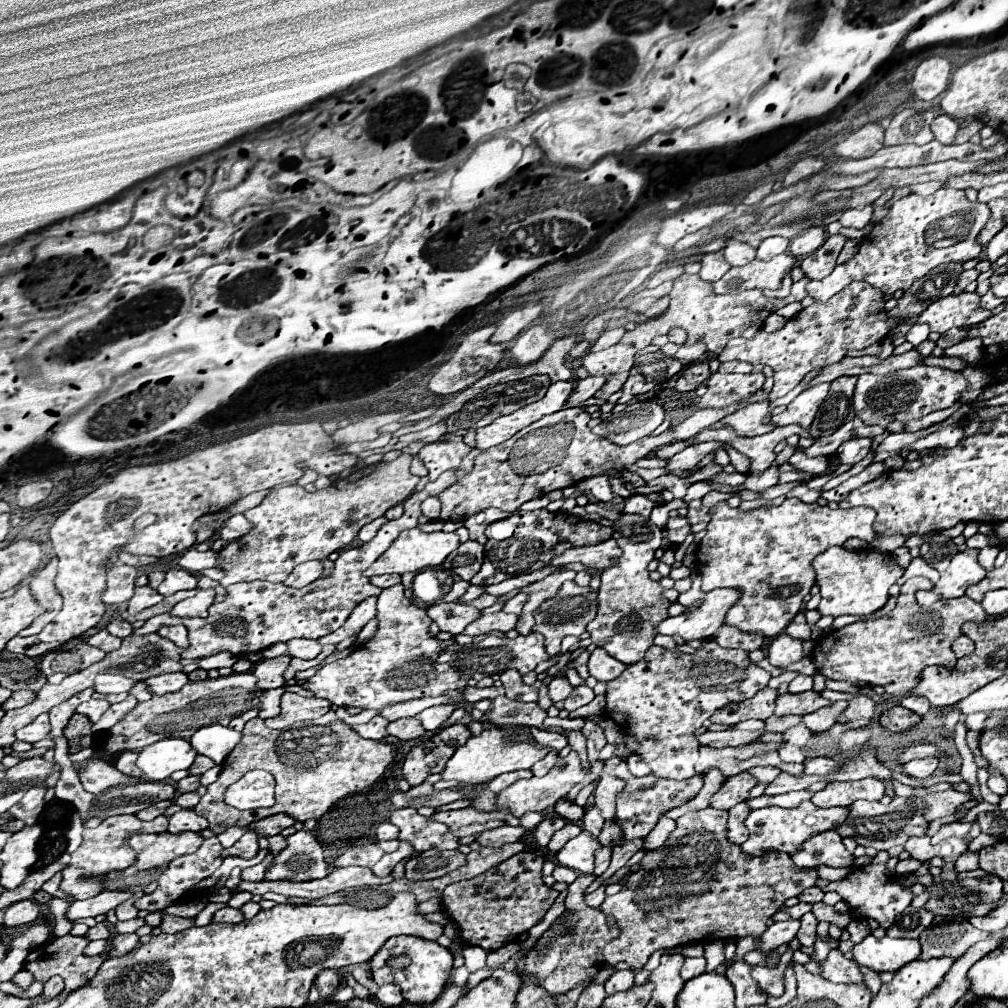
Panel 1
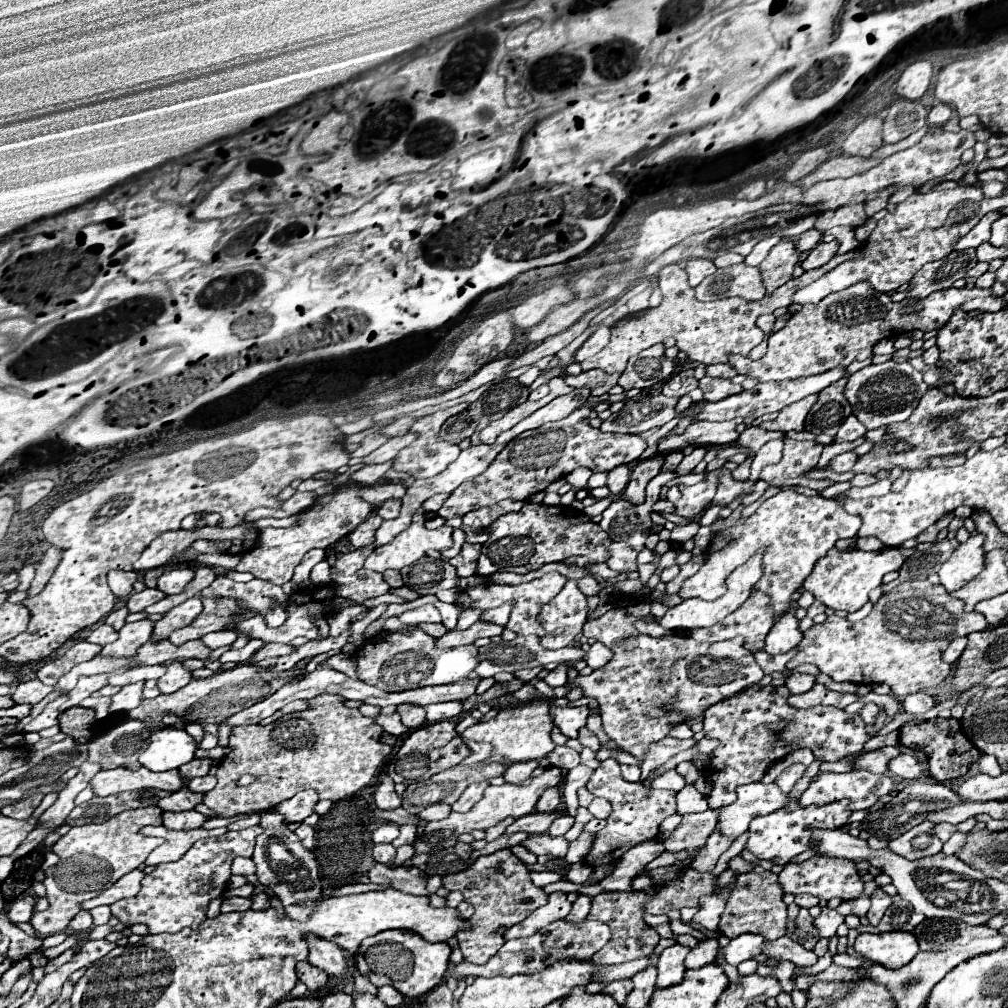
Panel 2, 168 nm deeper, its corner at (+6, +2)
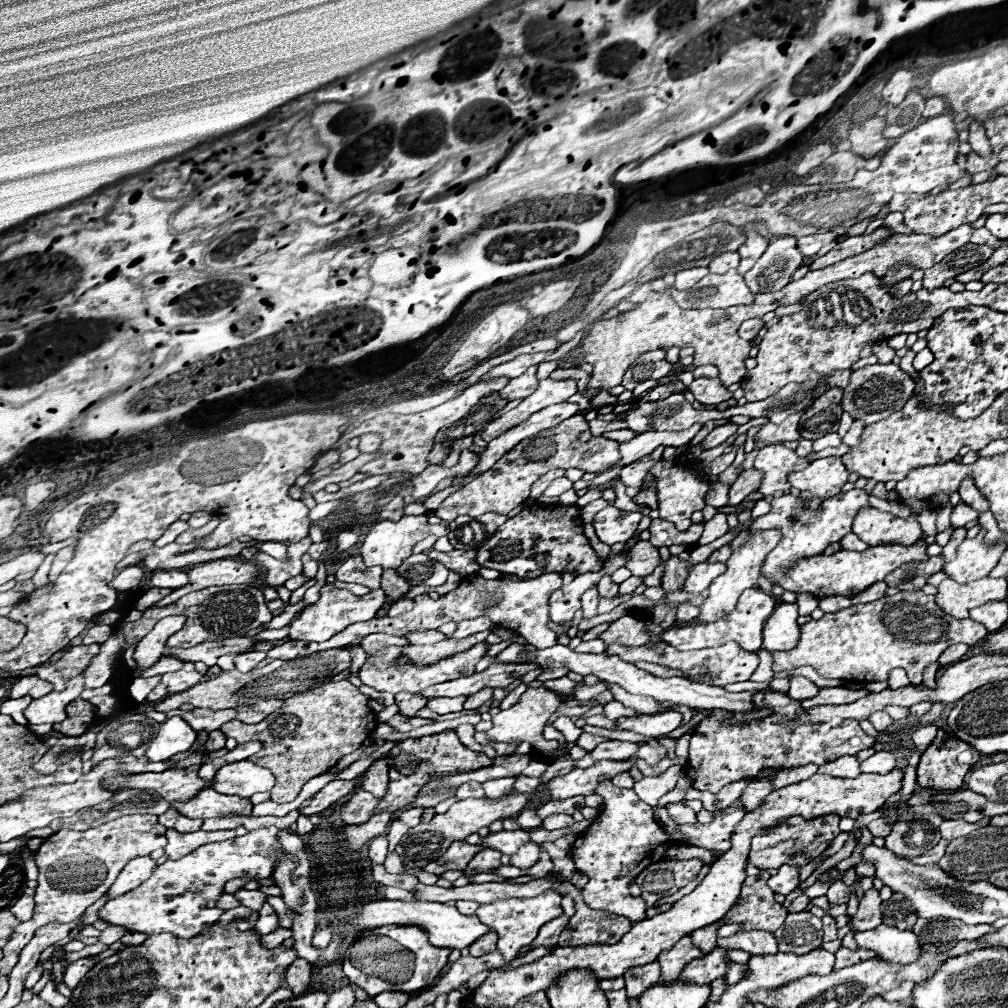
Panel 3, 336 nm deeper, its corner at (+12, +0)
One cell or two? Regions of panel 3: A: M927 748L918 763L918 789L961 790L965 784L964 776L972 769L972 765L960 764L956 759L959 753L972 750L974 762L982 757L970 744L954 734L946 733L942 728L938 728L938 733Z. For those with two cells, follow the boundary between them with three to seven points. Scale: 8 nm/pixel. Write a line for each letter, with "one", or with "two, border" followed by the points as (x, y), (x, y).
A: one

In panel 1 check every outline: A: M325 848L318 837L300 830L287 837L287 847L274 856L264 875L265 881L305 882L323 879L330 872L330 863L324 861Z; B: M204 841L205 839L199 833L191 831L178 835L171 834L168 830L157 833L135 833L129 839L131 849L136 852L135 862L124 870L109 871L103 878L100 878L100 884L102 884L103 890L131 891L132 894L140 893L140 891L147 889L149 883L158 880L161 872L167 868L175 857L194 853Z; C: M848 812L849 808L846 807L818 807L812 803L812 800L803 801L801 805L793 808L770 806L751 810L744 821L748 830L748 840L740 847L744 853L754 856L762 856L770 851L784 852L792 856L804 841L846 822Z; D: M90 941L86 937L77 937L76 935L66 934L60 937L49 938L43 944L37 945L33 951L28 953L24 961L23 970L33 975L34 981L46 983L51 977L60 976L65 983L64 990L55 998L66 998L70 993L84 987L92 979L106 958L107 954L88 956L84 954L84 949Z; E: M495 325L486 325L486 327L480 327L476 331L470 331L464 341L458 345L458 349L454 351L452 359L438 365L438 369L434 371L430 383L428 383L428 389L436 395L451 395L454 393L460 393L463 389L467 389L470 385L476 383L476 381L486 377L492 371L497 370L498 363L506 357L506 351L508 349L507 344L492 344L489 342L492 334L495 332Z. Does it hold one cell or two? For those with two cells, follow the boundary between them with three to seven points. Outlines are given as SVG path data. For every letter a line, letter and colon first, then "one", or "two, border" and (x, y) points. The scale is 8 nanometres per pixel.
A: one
B: one
C: one
D: one
E: one

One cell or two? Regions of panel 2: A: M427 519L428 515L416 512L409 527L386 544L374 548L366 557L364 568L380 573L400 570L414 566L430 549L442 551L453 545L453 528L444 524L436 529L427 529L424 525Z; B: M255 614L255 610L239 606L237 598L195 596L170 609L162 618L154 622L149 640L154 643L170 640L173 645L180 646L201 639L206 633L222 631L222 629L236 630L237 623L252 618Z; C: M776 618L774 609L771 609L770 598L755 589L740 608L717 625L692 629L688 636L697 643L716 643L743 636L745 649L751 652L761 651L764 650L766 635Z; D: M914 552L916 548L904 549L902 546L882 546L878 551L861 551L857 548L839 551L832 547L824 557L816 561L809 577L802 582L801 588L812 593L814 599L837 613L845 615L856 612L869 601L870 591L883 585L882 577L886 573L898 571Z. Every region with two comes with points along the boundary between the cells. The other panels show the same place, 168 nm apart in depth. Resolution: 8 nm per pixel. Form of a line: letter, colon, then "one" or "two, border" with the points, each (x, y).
A: one
B: two, border (199, 596), (202, 610), (191, 622), (174, 630), (169, 635), (169, 639)
C: one
D: one

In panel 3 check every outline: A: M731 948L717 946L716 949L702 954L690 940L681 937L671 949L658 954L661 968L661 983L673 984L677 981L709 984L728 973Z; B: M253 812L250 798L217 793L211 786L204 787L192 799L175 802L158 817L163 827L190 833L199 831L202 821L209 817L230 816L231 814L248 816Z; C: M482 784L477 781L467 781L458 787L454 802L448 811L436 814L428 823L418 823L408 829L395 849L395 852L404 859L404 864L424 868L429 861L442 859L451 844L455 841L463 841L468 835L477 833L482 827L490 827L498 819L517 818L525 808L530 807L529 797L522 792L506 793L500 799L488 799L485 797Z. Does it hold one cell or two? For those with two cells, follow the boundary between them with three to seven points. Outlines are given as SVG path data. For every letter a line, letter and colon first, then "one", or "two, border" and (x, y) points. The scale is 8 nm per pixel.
A: two, border (703, 954), (694, 958), (683, 969), (678, 980)
B: two, border (171, 807), (173, 806), (186, 816), (202, 820)
C: two, border (484, 797), (468, 797), (457, 801)

